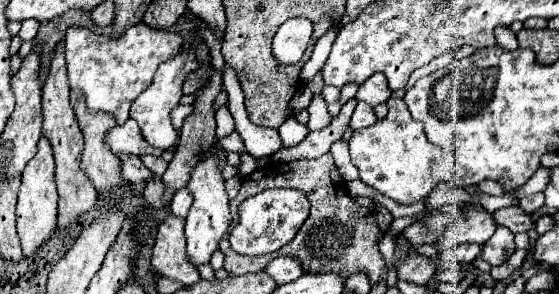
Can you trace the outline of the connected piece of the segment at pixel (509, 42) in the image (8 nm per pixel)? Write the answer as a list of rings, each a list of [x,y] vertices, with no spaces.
[[[499,26],[495,28],[495,38],[497,38],[497,44],[505,50],[517,50],[517,36],[505,28],[505,26]]]

